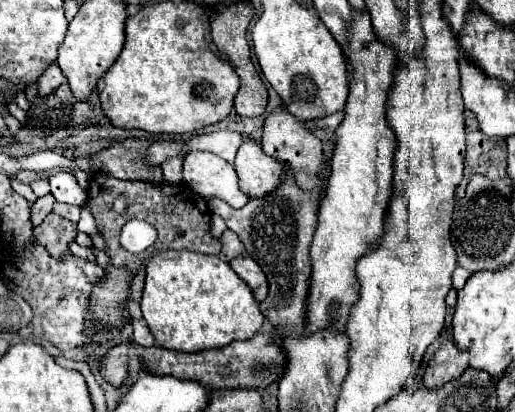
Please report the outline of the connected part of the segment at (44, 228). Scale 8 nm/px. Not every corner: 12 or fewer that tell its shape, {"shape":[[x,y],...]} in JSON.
{"shape":[[51,212],[33,228],[51,256],[69,254],[77,224]]}

